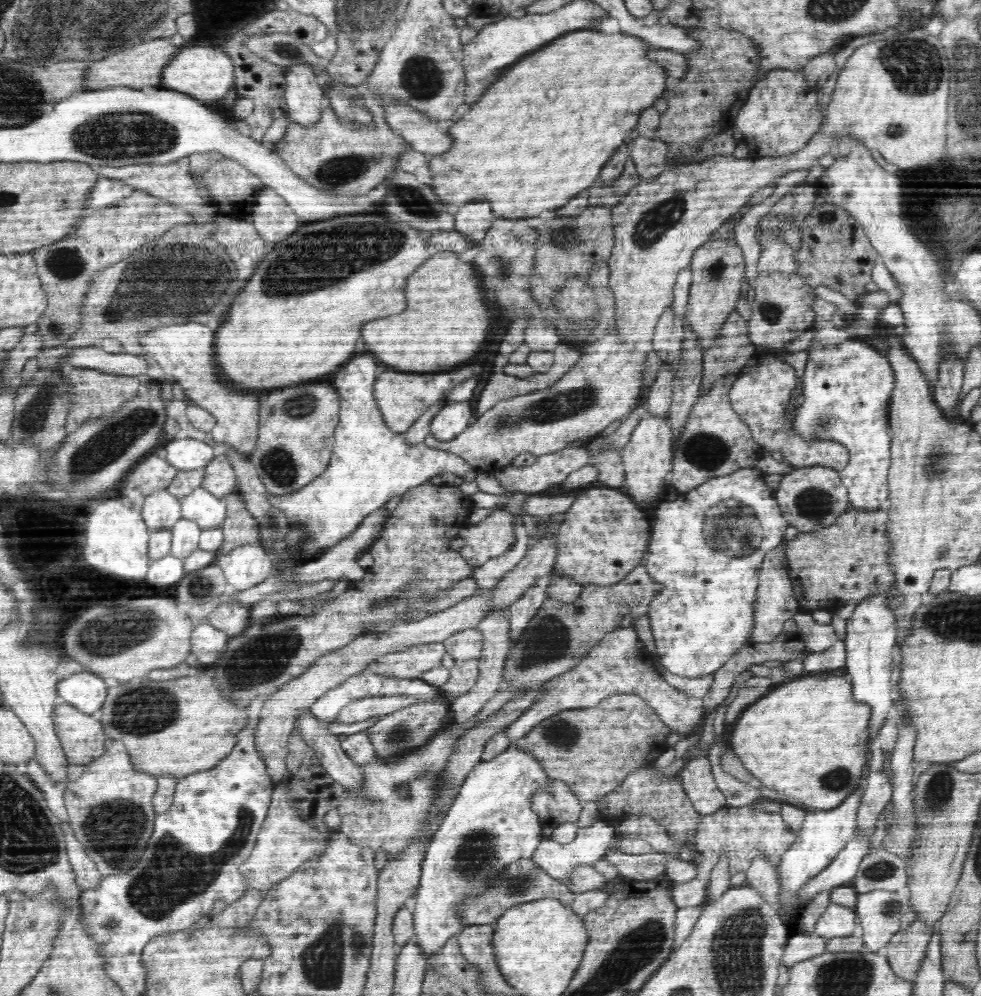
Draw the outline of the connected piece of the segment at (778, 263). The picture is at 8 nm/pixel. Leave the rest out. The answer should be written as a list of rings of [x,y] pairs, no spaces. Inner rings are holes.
[[[768,231],[758,233],[761,253],[758,261],[758,274],[795,271],[792,248],[782,239],[776,239]]]

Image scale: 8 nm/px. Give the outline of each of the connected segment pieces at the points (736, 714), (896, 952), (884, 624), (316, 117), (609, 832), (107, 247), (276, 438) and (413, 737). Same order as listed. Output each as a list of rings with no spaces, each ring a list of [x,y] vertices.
[[[752,676],[748,679],[727,707],[725,714],[726,724],[733,727],[736,724],[736,720],[742,716],[742,712],[750,704],[754,704],[758,698],[762,698],[764,694],[768,694],[772,686],[775,685],[768,677]]]
[[[917,917],[909,927],[891,938],[886,946],[886,957],[898,977],[913,980],[935,931],[934,926],[924,925],[924,919]]]
[[[880,592],[862,603],[857,603],[852,616],[846,620],[846,638],[843,640],[847,648],[846,672],[852,676],[856,686],[856,700],[872,704],[872,732],[879,734],[878,726],[882,726],[886,718],[893,714],[893,688],[891,683],[895,651],[898,647],[897,627],[894,625],[893,609],[885,603],[885,592]]]
[[[308,63],[295,64],[285,71],[285,80],[286,116],[298,124],[316,124],[320,120],[326,96],[316,80],[314,69]]]
[[[598,820],[594,822],[592,826],[588,826],[588,828],[580,828],[578,834],[576,834],[576,838],[574,838],[570,844],[558,844],[551,838],[542,839],[542,842],[538,844],[531,858],[539,868],[542,868],[550,877],[554,877],[555,880],[567,886],[570,874],[572,874],[578,866],[592,867],[595,862],[603,858],[606,851],[610,849],[610,842],[612,842],[617,835],[615,830],[616,827]]]
[[[136,190],[132,196],[122,200],[118,206],[96,209],[96,212],[86,214],[78,224],[78,230],[70,234],[66,239],[47,247],[38,248],[31,252],[36,262],[39,275],[48,306],[44,315],[36,322],[36,333],[42,335],[42,350],[64,344],[78,329],[81,315],[78,309],[85,299],[89,284],[98,270],[108,265],[117,264],[130,256],[138,246],[142,246],[148,240],[156,240],[156,236],[162,236],[168,228],[176,224],[190,224],[195,222],[196,216],[190,210],[174,208],[174,205],[160,197],[150,196],[148,191]]]
[[[298,384],[260,398],[256,446],[248,456],[268,494],[286,498],[319,479],[331,463],[340,400],[330,384]]]
[[[422,701],[410,706],[406,705],[404,708],[391,712],[389,715],[381,716],[376,724],[366,728],[364,732],[371,738],[375,757],[400,757],[402,754],[410,753],[420,748],[431,737],[436,736],[438,730],[446,724],[448,710],[451,710],[450,705],[446,705],[442,701]]]

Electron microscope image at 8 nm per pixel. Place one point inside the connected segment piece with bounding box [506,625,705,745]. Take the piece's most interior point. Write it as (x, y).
(620, 663)

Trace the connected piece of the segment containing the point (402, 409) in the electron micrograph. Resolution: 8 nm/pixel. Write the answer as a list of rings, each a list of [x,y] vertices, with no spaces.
[[[476,364],[474,366],[464,366],[458,368],[456,372],[446,372],[446,374],[406,374],[406,372],[394,372],[388,370],[376,380],[376,401],[379,404],[380,412],[383,413],[384,420],[388,427],[396,433],[406,432],[425,412],[434,406],[436,400],[444,399],[444,392],[448,388],[454,388],[456,384],[464,382],[464,378],[476,374]]]

